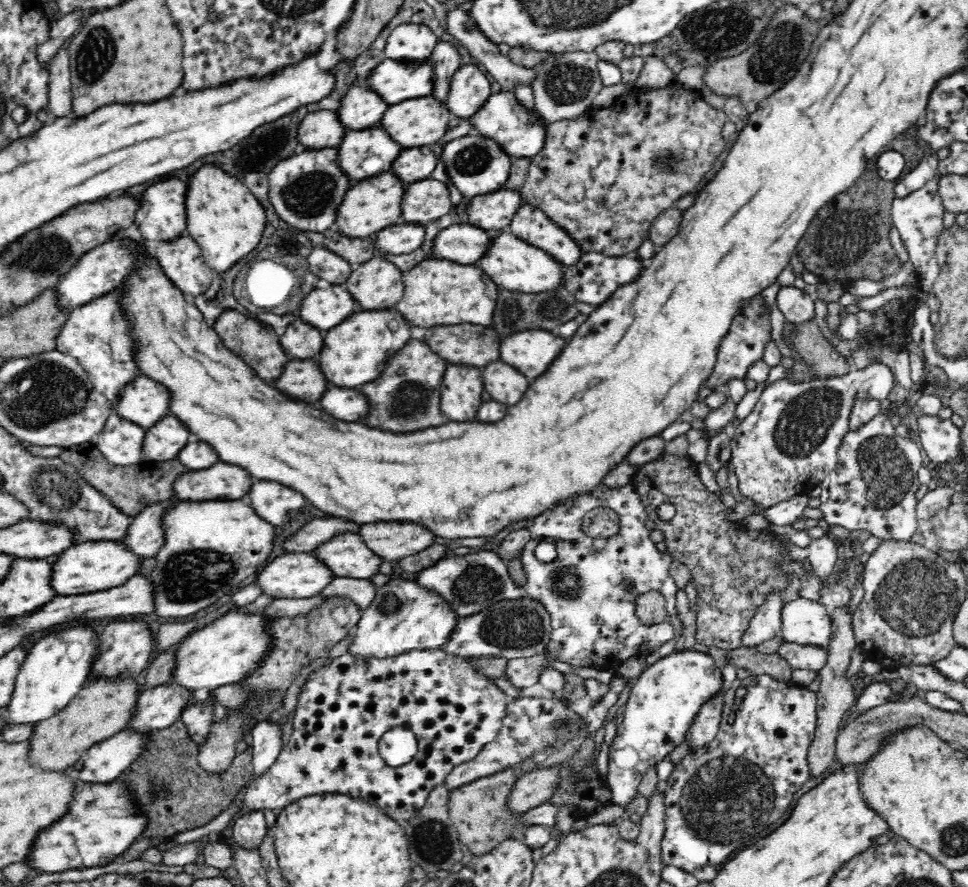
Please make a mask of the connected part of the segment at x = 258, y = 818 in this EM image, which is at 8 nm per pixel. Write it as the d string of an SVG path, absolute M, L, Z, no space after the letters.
M250 810L232 820L233 841L244 848L259 846L267 835L263 810Z

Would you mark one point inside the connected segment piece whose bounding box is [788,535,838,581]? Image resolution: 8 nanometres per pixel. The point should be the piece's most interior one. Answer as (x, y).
(821, 554)

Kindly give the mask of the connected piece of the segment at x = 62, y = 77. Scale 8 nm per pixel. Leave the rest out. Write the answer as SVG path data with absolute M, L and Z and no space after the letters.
M66 46L56 52L49 64L49 110L54 116L72 115L70 55Z

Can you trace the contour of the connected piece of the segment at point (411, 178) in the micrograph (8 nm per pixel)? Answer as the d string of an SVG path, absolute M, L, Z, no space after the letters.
M430 147L403 150L393 163L392 174L405 184L431 179L437 166L436 156Z

